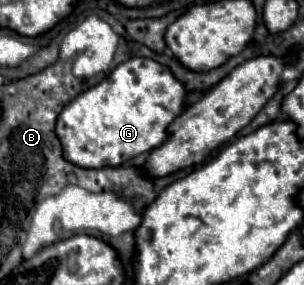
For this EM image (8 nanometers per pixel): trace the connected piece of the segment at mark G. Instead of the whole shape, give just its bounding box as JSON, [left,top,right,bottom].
[56,58,184,168]

